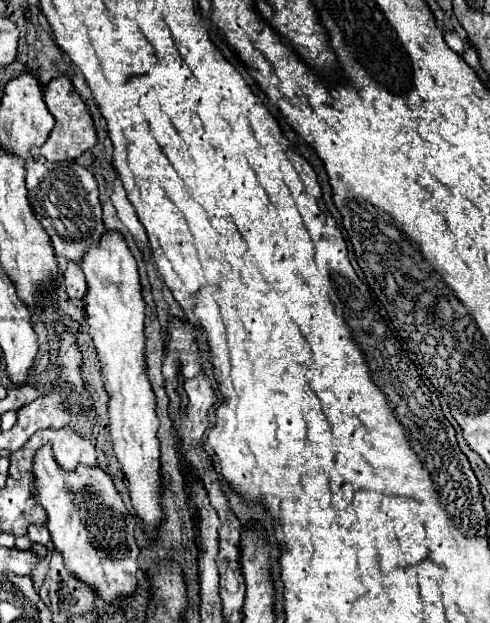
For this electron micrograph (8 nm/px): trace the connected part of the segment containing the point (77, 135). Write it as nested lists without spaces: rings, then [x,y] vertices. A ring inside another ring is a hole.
[[[65,75],[51,79],[45,87],[43,101],[47,103],[49,113],[55,117],[55,127],[49,133],[49,139],[45,141],[45,145],[41,147],[41,155],[45,159],[71,161],[71,159],[77,159],[79,155],[83,155],[85,151],[89,151],[97,143],[97,135],[95,135],[95,127],[93,127],[93,119],[89,115],[89,109],[83,103],[83,99],[79,97],[71,79],[67,79]]]

